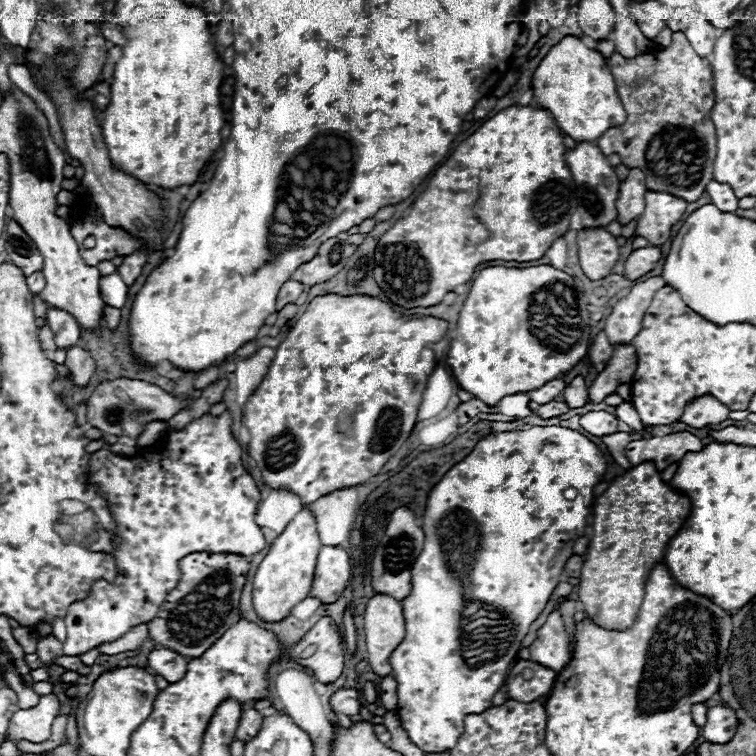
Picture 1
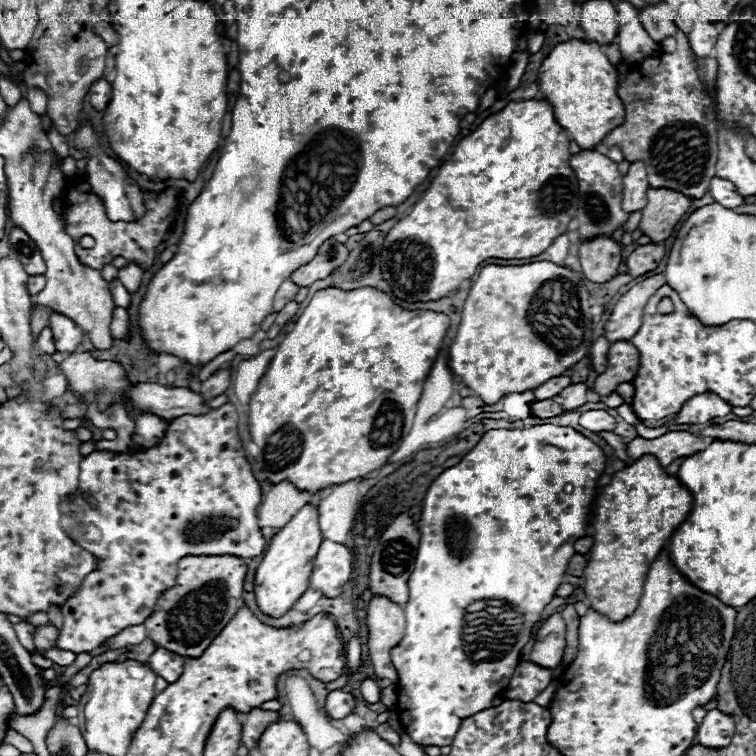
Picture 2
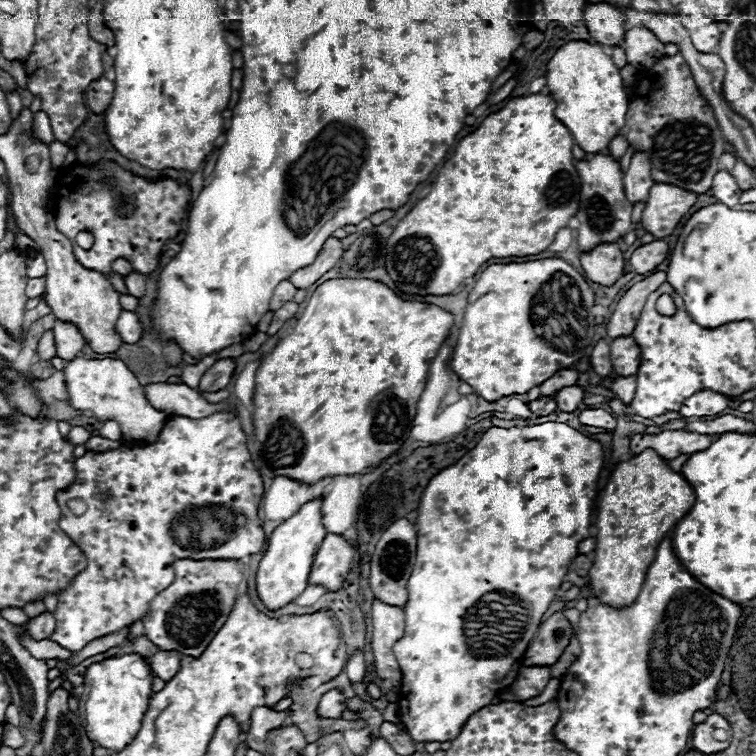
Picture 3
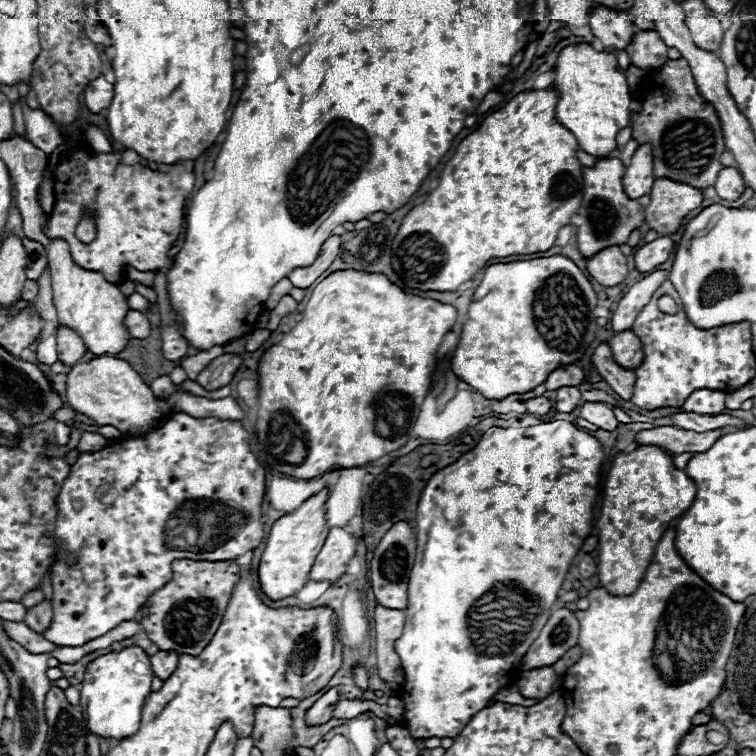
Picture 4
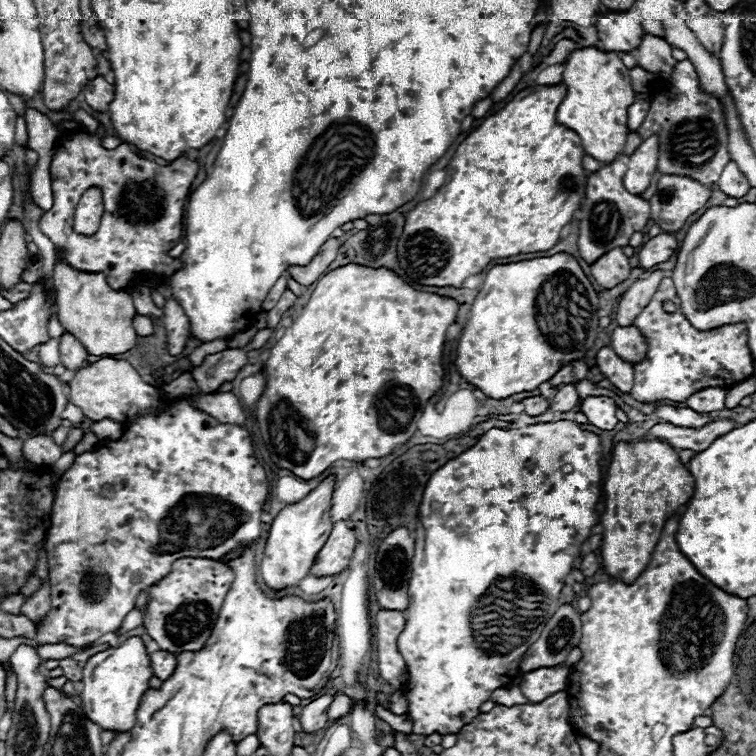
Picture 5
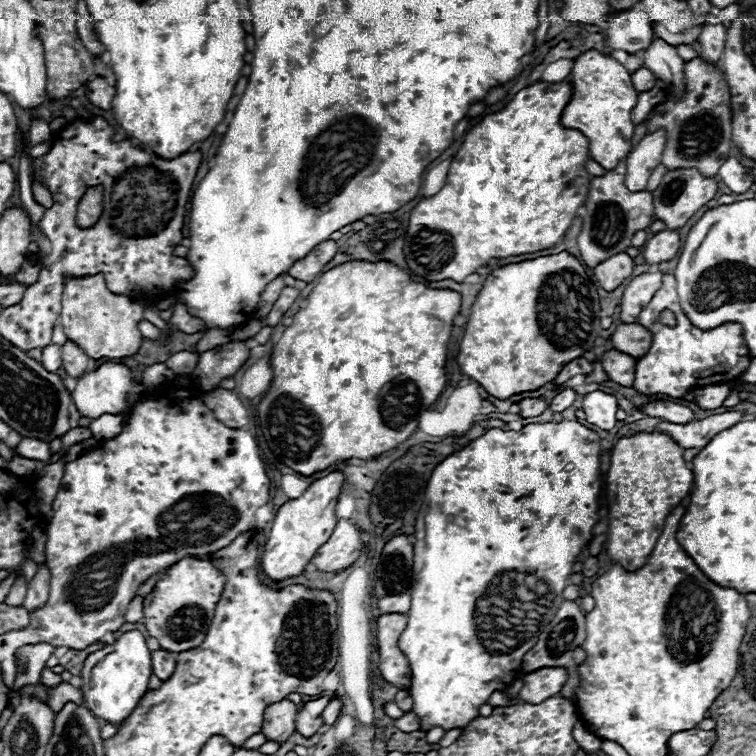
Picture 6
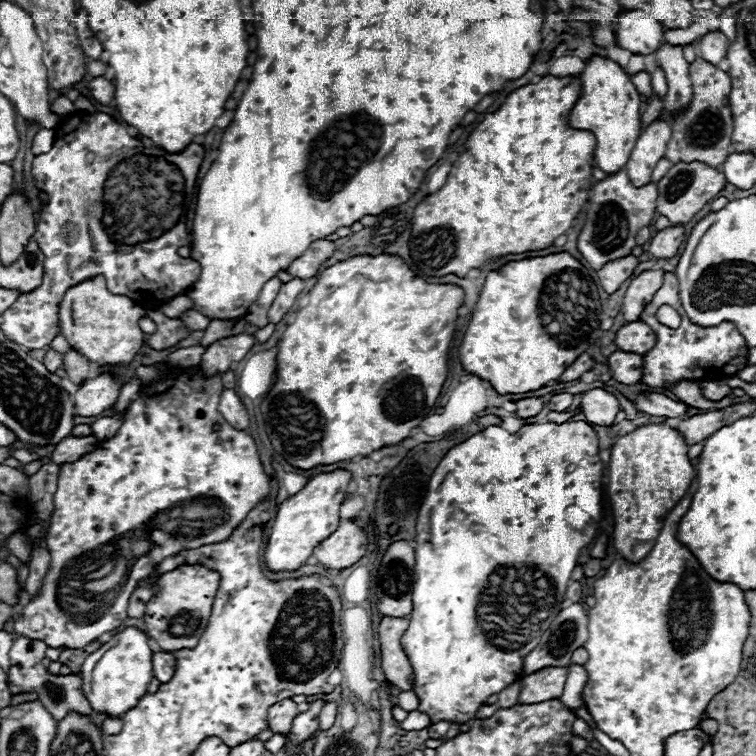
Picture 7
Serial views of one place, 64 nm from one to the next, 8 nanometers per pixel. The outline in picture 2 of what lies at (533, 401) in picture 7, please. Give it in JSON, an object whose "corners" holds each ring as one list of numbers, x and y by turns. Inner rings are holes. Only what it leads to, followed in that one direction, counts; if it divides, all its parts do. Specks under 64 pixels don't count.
{"corners":[[552,398,532,404,532,414,538,416,538,418,552,418,552,416,558,416,562,412,566,412,566,410,556,400,552,400]]}

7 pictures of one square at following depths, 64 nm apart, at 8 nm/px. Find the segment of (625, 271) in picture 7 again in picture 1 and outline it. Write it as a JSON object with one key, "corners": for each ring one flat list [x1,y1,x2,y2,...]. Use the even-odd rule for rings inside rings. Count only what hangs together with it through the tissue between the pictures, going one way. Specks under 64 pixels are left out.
{"corners":[[606,228,578,230,578,256,584,274,590,280,600,280,610,274,618,260,618,244]]}

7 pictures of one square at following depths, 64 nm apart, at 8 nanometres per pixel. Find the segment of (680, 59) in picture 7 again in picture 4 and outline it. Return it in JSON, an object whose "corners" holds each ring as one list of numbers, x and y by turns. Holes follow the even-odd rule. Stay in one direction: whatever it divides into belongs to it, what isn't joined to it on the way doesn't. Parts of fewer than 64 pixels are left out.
{"corners":[[638,30,628,46,632,66,640,70,656,70,668,60,668,46,654,30]]}

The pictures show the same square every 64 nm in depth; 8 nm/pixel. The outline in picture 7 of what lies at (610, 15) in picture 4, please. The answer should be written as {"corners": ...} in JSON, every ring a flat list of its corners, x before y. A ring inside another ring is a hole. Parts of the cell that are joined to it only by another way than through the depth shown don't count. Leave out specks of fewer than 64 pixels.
{"corners":[[629,10,618,16,618,22,614,26,614,36,616,36,618,48,630,50,632,54,654,54,658,46,664,42,662,24,656,18,644,14,642,10]]}

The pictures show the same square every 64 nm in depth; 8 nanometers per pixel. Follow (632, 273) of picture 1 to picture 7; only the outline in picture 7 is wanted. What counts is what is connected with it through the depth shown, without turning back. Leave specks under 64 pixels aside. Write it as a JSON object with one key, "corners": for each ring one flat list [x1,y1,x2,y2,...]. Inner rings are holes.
{"corners":[[670,226,666,230,656,232,656,236,646,246,646,252,654,260,668,260,668,258,676,256,682,242,684,242,684,228,682,226]]}

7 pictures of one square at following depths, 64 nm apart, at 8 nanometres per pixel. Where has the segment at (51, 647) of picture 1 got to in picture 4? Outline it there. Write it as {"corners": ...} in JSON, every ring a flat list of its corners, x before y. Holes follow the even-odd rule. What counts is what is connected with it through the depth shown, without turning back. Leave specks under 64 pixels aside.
{"corners":[[44,600,42,604,38,604,38,606,34,606,32,610,26,612,26,624,36,634,44,634,50,628,52,618,54,618,54,612,52,612,52,604,48,600]]}

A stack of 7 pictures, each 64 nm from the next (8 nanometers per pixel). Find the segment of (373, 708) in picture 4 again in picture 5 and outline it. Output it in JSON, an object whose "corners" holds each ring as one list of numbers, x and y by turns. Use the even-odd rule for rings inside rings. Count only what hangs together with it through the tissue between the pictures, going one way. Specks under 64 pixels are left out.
{"corners":[[336,694,332,704,330,704,330,708,328,708,328,718,330,720,338,720,338,718,346,716,352,710,354,710,354,700,344,696,344,694],[376,704,374,712,376,712,378,718,382,718,384,722,388,722,394,730,398,730,398,732,406,732,406,734,412,732,412,720,410,720,406,714,402,714,402,716,394,716,394,714,390,714,390,712,388,712,384,706,380,706,380,704]]}

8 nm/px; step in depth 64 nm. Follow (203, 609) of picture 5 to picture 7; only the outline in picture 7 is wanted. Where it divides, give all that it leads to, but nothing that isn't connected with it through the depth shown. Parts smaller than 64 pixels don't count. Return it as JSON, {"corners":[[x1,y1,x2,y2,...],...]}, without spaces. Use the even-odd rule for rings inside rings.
{"corners":[[182,564,176,570,158,578,156,594,148,600,144,614,148,636,156,638,160,648,166,652,194,648,208,626,218,586,220,574,204,568,202,564]]}

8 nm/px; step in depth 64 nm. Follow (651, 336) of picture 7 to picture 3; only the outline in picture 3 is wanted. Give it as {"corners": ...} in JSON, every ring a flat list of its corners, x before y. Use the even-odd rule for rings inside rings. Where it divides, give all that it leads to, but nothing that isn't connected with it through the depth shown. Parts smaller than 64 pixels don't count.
{"corners":[[620,336,610,342,612,376,634,376,640,366,640,348,632,336]]}

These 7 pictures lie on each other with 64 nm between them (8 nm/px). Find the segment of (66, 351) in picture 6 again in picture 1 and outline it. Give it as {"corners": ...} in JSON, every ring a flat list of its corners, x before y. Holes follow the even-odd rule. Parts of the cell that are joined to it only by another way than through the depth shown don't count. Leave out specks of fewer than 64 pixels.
{"corners":[[48,308,46,322,54,332,54,340,56,340,58,348,68,348,68,346,74,346,78,342,80,324,72,314,68,314,60,308]]}

